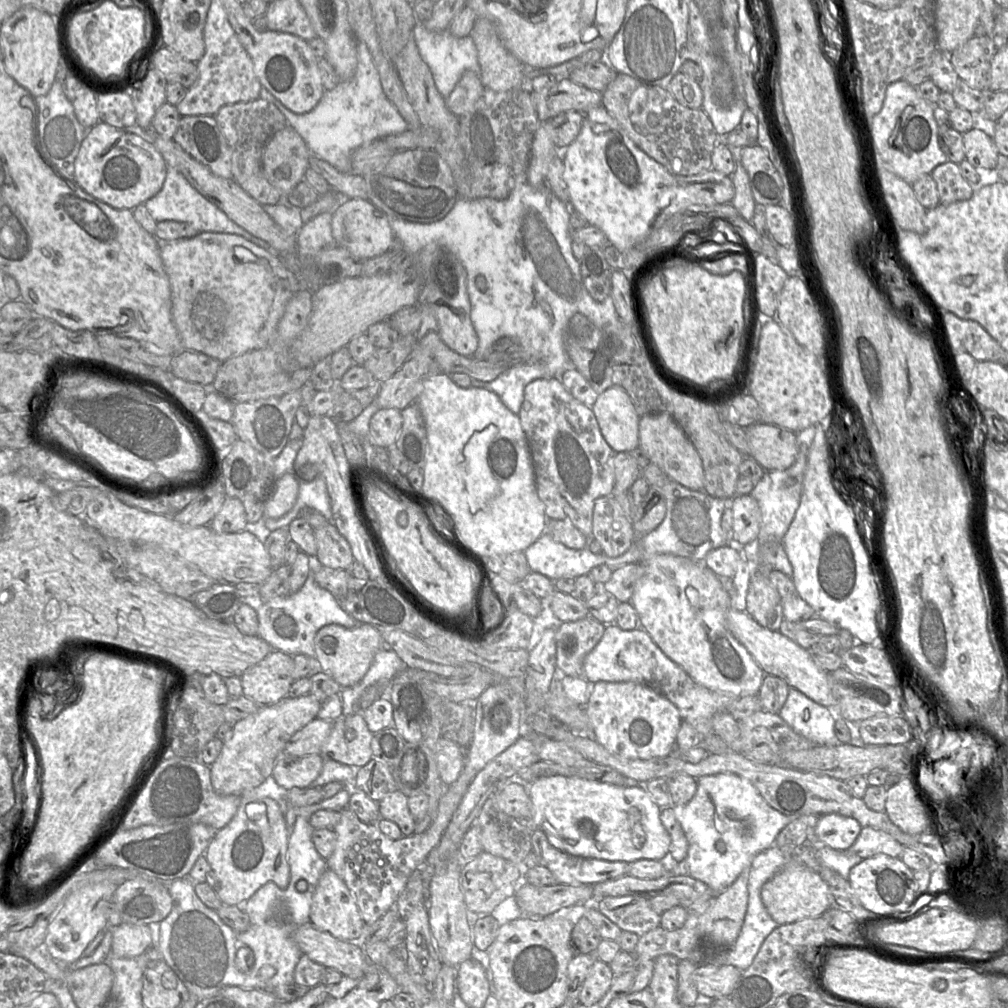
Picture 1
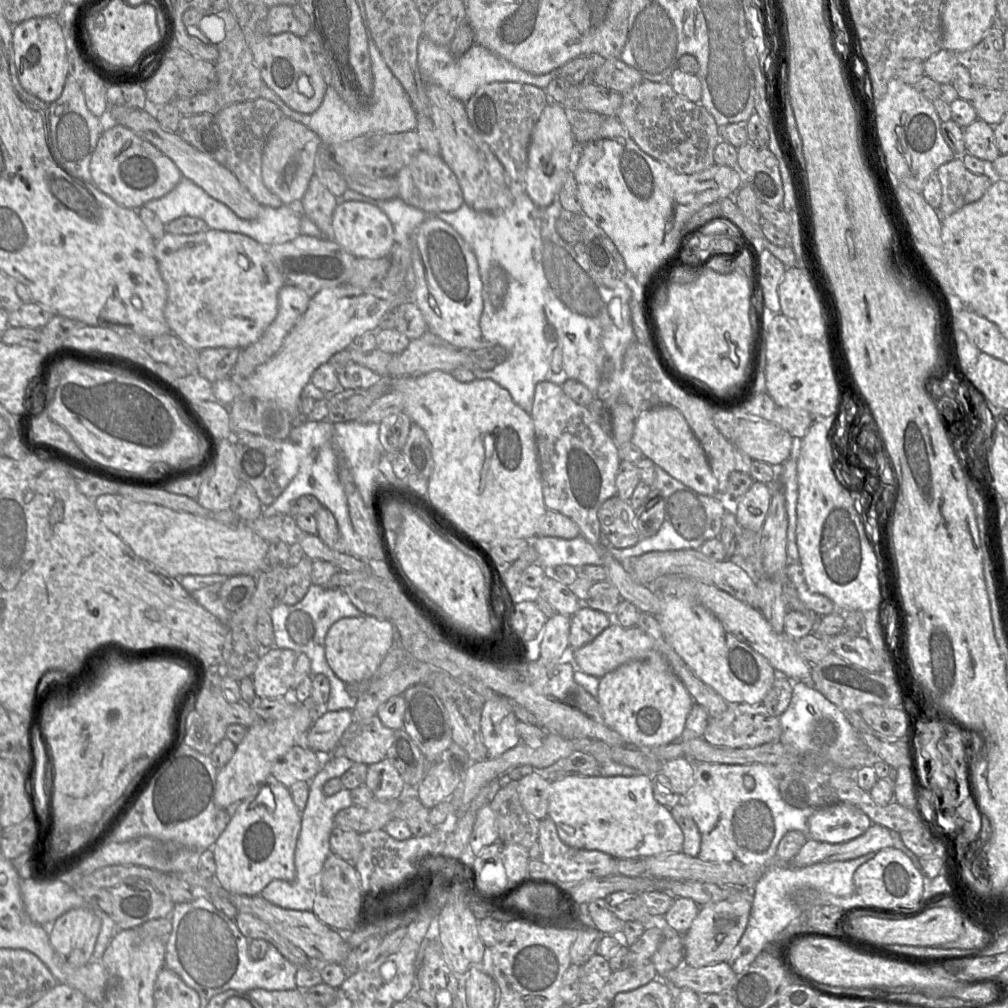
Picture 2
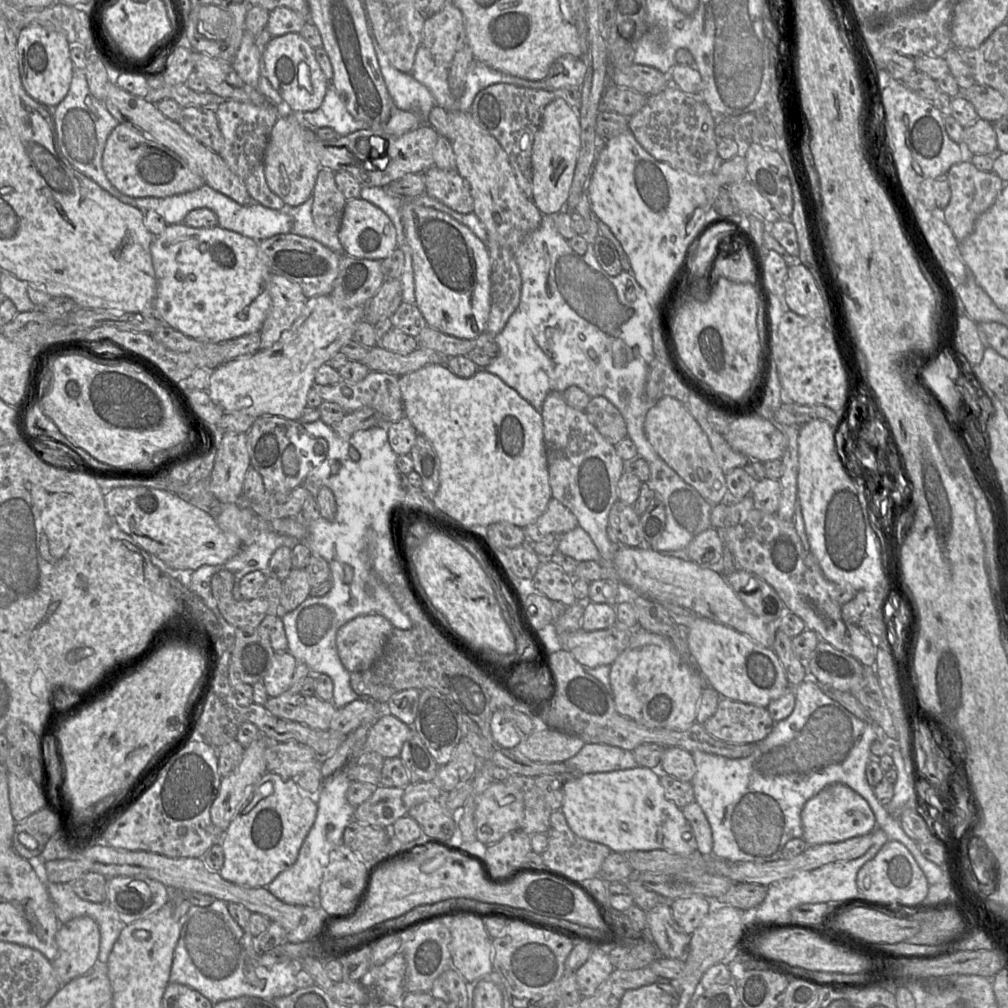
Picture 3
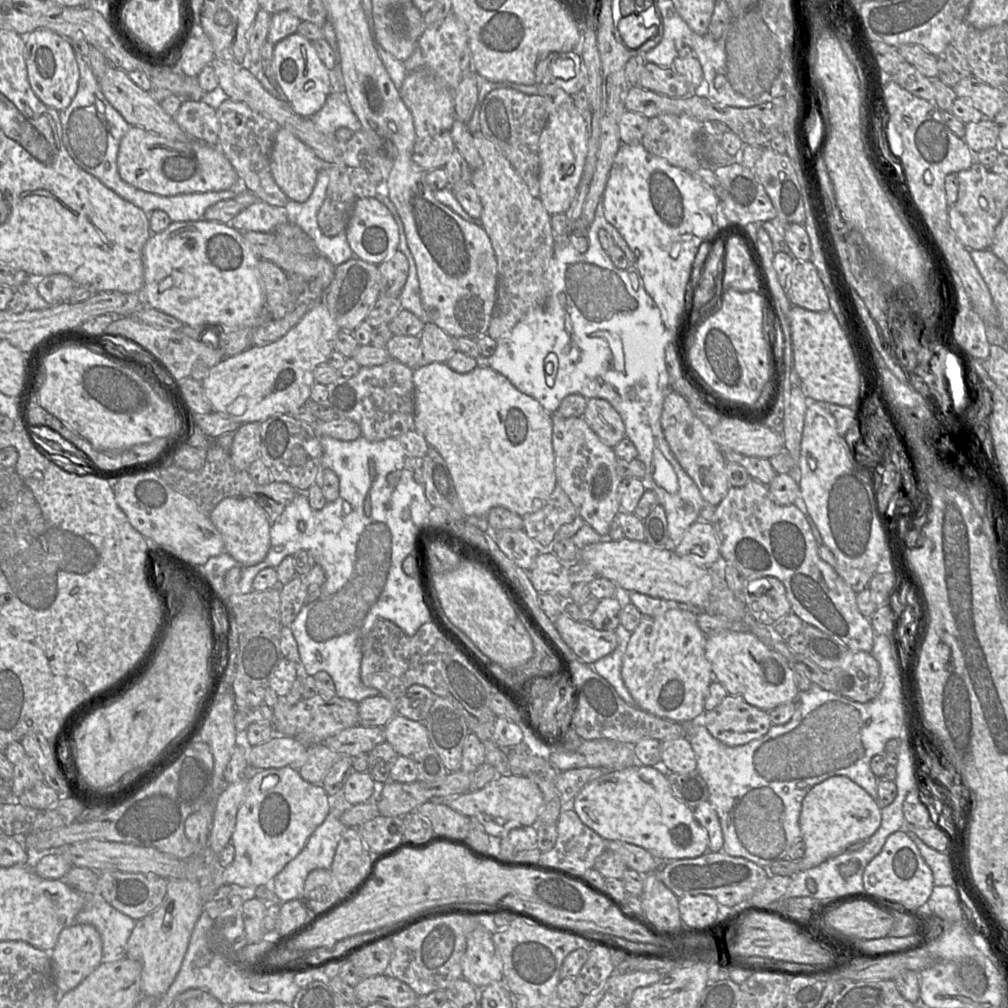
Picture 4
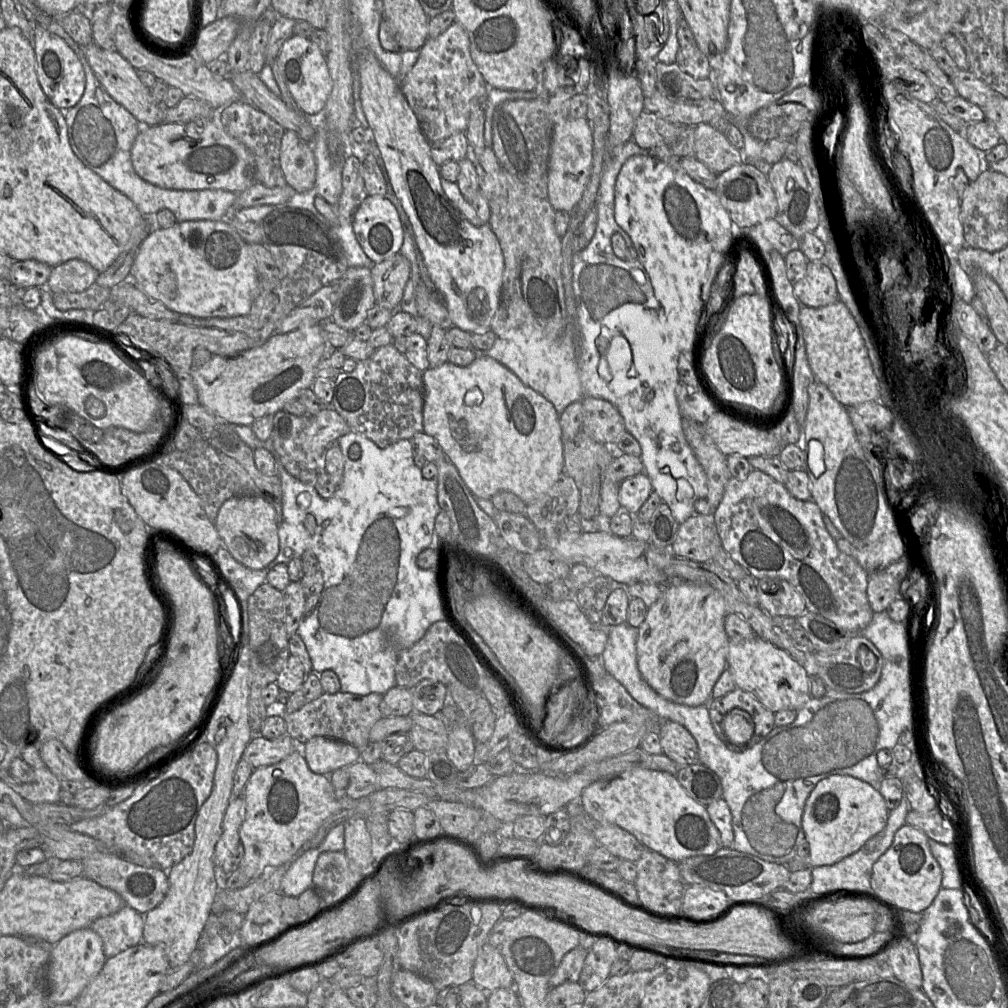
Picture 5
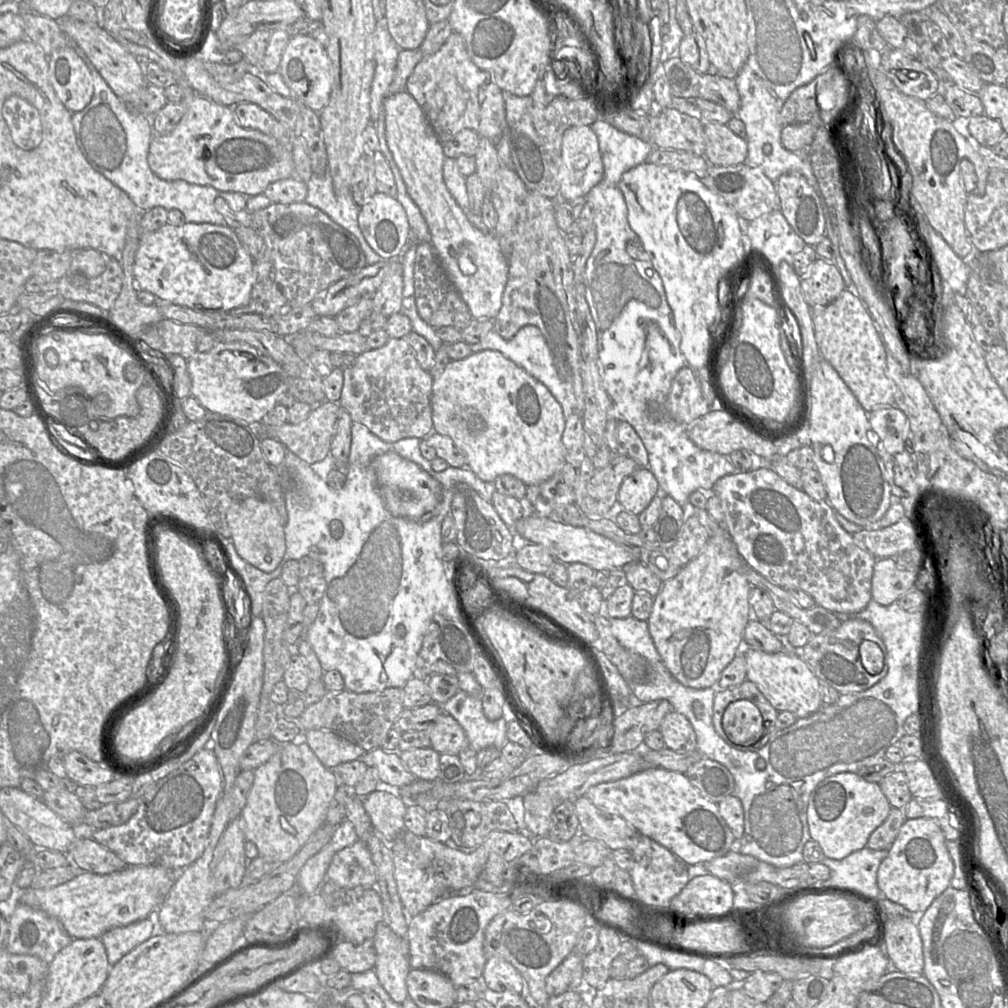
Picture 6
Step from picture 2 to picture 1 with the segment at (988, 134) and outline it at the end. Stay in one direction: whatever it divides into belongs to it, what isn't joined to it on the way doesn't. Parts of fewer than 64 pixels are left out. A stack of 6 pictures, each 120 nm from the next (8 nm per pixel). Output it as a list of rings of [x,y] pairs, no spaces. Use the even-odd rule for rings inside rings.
[[[973,127],[963,134],[965,159],[979,171],[991,171],[999,164],[999,152],[993,138]]]

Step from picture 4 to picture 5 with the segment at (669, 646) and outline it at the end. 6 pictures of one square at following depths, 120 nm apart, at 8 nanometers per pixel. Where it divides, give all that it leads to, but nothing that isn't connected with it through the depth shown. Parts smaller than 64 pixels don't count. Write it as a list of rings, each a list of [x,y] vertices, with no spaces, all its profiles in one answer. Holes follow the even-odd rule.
[[[684,581],[670,582],[663,587],[661,596],[648,608],[645,620],[638,628],[637,667],[642,678],[671,702],[690,707],[707,704],[715,683],[727,667],[730,644],[724,629],[727,614],[723,597],[710,586]]]

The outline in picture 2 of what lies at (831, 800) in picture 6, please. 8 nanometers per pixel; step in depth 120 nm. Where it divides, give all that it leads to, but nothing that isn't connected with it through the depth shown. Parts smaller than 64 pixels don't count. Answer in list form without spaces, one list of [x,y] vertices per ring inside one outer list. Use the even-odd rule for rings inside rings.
[[[850,803],[817,808],[808,818],[809,838],[831,844],[857,838],[871,825],[869,817]]]

